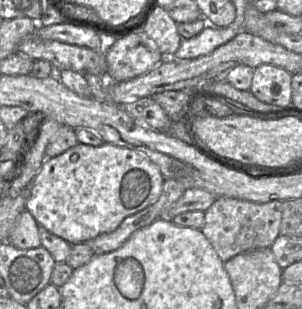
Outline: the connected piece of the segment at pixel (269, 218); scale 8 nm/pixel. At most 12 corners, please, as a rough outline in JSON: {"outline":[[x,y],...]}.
{"outline":[[219,197],[200,230],[226,262],[270,248],[283,201]]}

